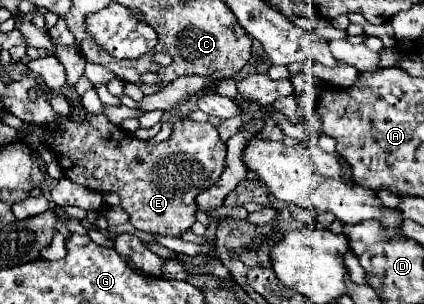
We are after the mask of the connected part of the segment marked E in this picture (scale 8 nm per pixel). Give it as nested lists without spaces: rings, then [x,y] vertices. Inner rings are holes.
[[[69,101],[73,113],[63,115],[55,125],[45,125],[45,141],[47,147],[57,153],[61,171],[65,177],[69,177],[73,183],[79,183],[87,189],[101,191],[101,193],[117,193],[121,197],[121,207],[129,213],[131,223],[149,233],[149,235],[173,235],[179,237],[183,231],[189,231],[195,219],[195,197],[207,189],[213,187],[225,167],[225,153],[227,147],[221,143],[217,129],[211,123],[197,123],[191,119],[175,119],[173,121],[173,133],[167,141],[161,141],[157,145],[151,145],[147,141],[129,137],[121,127],[113,125],[103,113],[93,115],[87,113],[87,109],[79,101]]]

